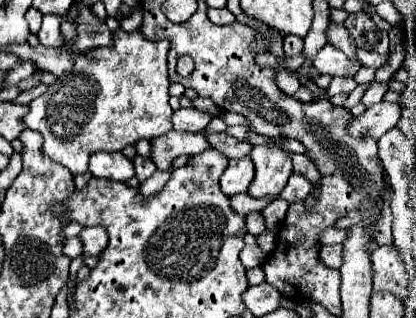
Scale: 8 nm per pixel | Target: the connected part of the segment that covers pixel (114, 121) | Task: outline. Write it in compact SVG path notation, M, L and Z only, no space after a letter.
M116 29L112 33L112 47L98 47L98 49L92 49L92 51L88 51L84 55L78 55L74 59L72 71L62 73L60 77L56 77L56 81L50 85L50 89L44 95L40 95L40 97L36 97L36 99L32 99L28 103L30 111L26 113L24 123L26 123L28 129L34 129L34 131L42 133L42 137L44 137L44 145L42 145L44 155L50 157L50 159L54 159L54 161L58 161L58 163L62 163L64 167L68 167L72 175L78 175L78 173L88 171L88 157L94 151L122 151L126 145L134 145L138 139L154 139L154 137L160 137L160 135L168 133L172 129L172 123L170 123L172 107L168 105L168 99L170 99L168 97L168 85L170 85L170 81L168 81L168 51L170 51L170 41L168 39L150 41L150 39L146 39L142 35L142 31L130 31L130 33L126 33L122 29Z

